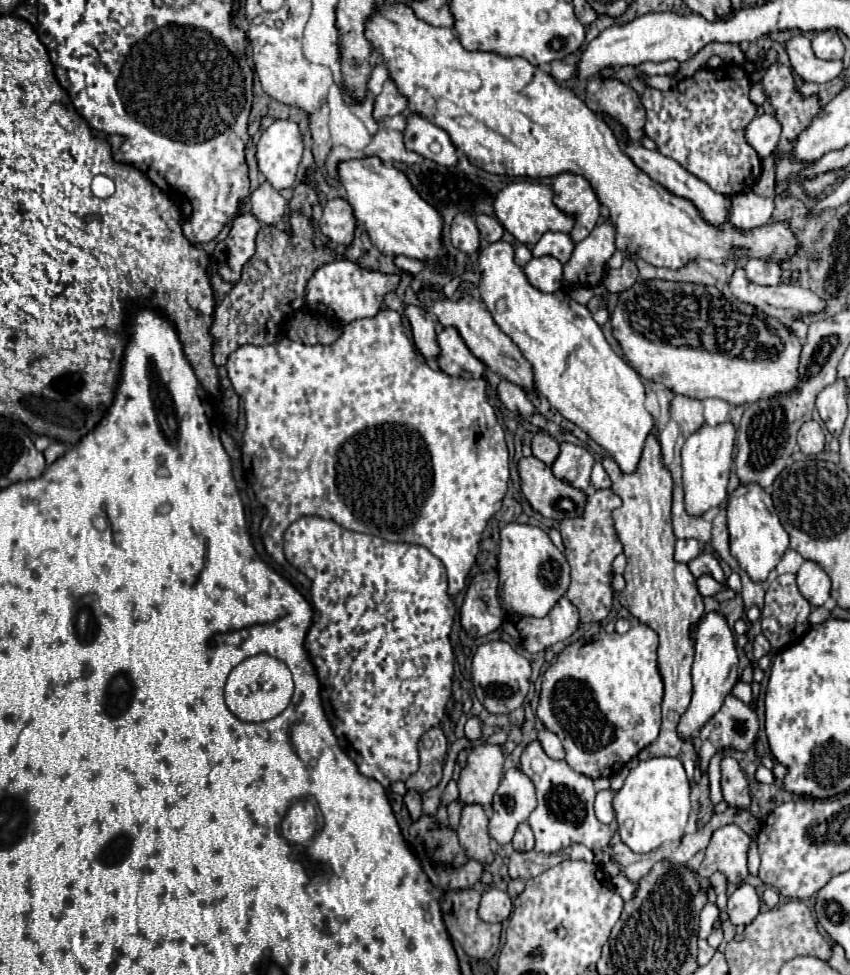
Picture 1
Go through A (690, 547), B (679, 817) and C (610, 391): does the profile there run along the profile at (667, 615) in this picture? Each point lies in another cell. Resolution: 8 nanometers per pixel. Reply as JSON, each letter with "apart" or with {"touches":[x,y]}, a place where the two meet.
{"A":{"touches":[674,557]},"B":{"touches":[676,758]},"C":{"touches":[638,459]}}

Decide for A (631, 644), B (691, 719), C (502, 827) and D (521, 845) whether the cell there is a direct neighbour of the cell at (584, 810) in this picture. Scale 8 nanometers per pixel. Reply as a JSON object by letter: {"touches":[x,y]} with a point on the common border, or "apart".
{"A":{"touches":[576,770]},"B":"apart","C":{"touches":[534,788]},"D":{"touches":[532,832]}}

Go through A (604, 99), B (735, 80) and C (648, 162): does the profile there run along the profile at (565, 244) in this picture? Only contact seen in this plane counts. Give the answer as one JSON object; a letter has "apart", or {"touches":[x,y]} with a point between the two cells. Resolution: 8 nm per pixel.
{"A":"apart","B":"apart","C":"apart"}

